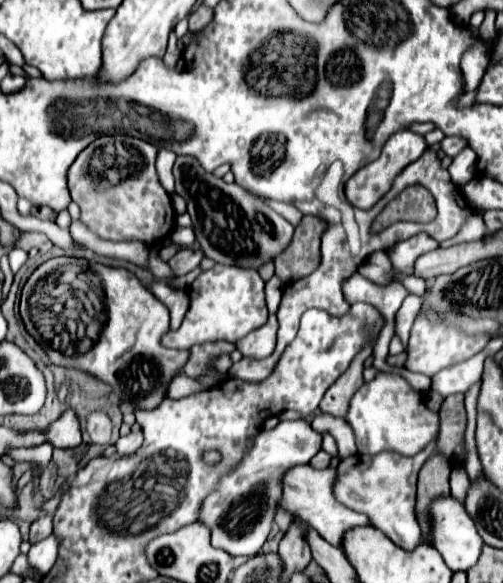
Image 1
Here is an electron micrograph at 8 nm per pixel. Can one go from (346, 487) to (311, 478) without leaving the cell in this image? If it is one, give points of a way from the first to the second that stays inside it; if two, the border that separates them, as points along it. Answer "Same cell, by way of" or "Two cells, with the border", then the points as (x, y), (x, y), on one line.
Two cells, with the border (337, 469), (338, 480), (334, 487), (334, 493), (338, 501), (346, 505), (346, 507), (351, 507), (354, 511), (367, 515), (372, 522), (372, 526)

